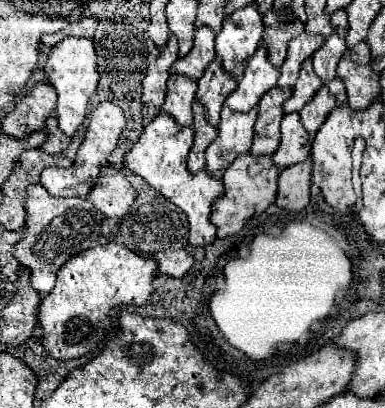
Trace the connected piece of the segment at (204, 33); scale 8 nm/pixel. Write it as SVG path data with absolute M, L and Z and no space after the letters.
M196 28L196 36L194 36L194 48L188 56L180 58L174 62L172 72L176 74L184 74L190 76L194 80L198 80L206 66L210 62L216 60L216 48L214 48L214 32L210 32L210 28Z

